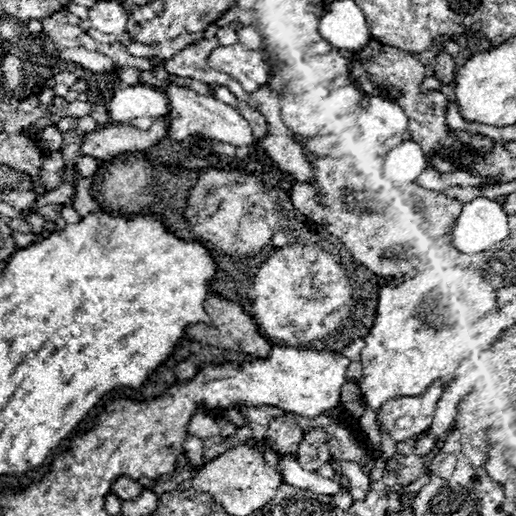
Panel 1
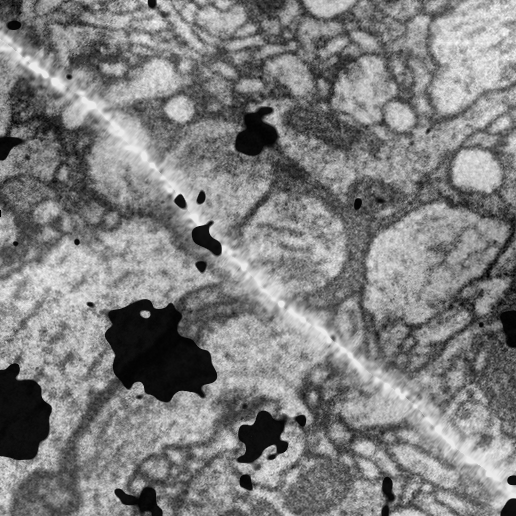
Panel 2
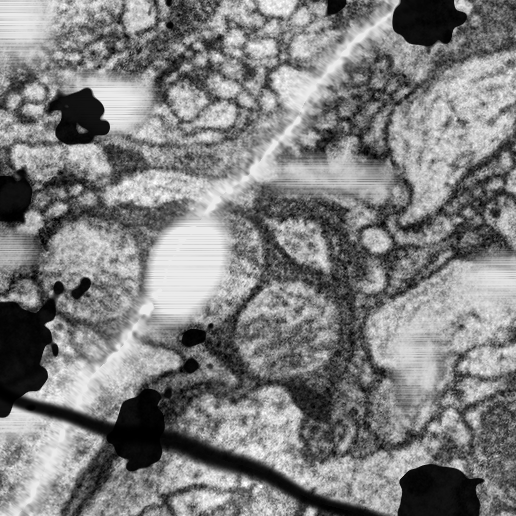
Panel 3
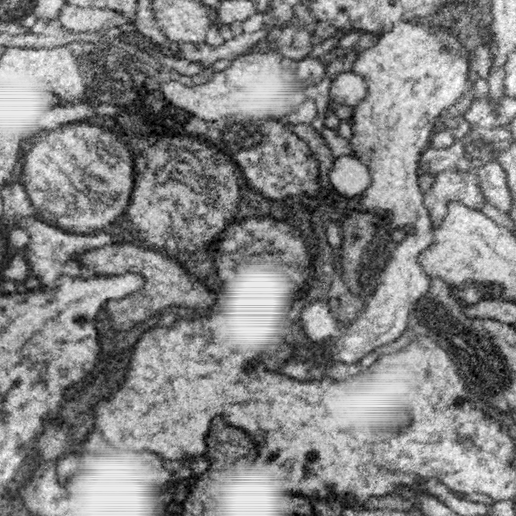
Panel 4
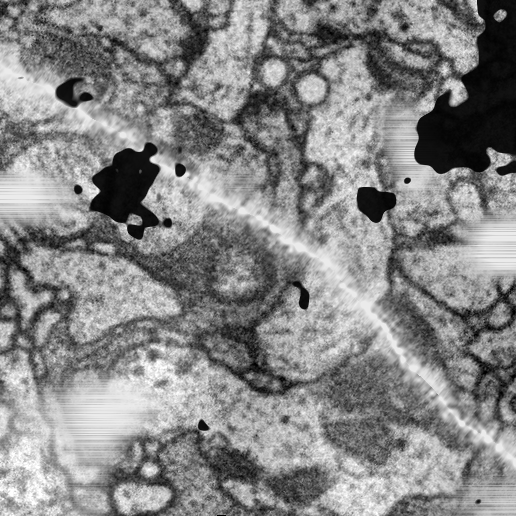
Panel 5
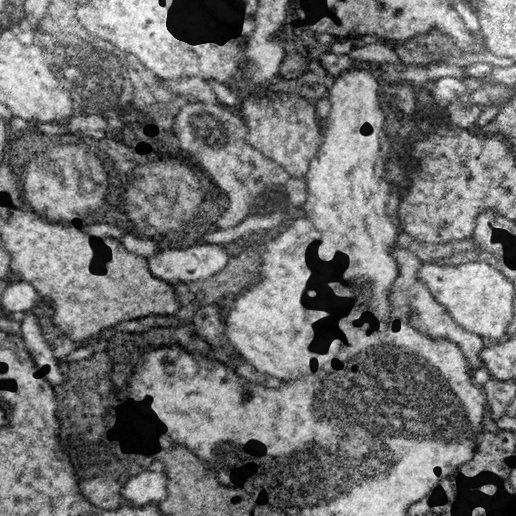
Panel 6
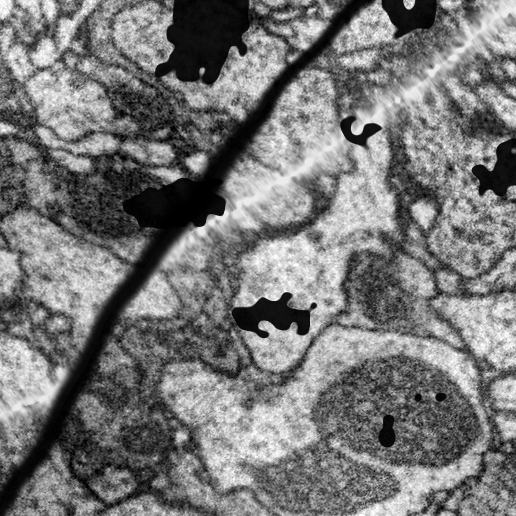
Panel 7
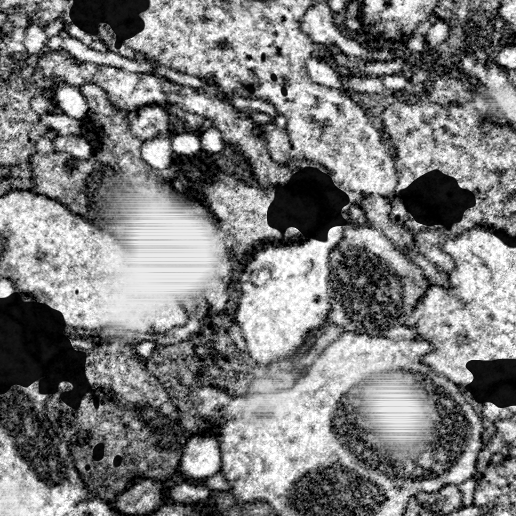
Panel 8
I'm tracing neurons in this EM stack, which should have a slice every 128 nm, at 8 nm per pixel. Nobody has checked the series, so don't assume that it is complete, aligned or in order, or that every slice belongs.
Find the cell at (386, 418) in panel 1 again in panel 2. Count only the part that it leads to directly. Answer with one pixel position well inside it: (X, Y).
(430, 338)

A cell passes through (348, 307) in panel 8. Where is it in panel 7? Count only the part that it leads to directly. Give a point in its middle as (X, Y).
(383, 297)

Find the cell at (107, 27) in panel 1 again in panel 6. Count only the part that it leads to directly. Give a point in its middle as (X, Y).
(160, 19)

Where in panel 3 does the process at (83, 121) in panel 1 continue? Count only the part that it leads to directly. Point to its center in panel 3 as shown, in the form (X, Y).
(59, 209)

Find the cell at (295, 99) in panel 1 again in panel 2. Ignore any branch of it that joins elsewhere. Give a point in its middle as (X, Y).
(296, 77)

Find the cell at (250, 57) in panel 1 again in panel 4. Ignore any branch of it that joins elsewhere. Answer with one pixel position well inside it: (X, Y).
(233, 10)

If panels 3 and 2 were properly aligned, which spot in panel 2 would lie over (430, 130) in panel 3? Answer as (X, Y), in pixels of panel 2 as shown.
(449, 59)

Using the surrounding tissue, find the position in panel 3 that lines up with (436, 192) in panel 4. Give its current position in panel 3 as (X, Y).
(463, 254)

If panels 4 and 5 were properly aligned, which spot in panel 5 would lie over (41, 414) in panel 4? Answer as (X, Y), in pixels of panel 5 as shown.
(15, 426)

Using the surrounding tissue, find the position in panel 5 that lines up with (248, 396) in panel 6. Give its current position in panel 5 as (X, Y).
(243, 400)

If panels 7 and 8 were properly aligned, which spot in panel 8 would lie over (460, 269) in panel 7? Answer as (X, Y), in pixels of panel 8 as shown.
(459, 278)

